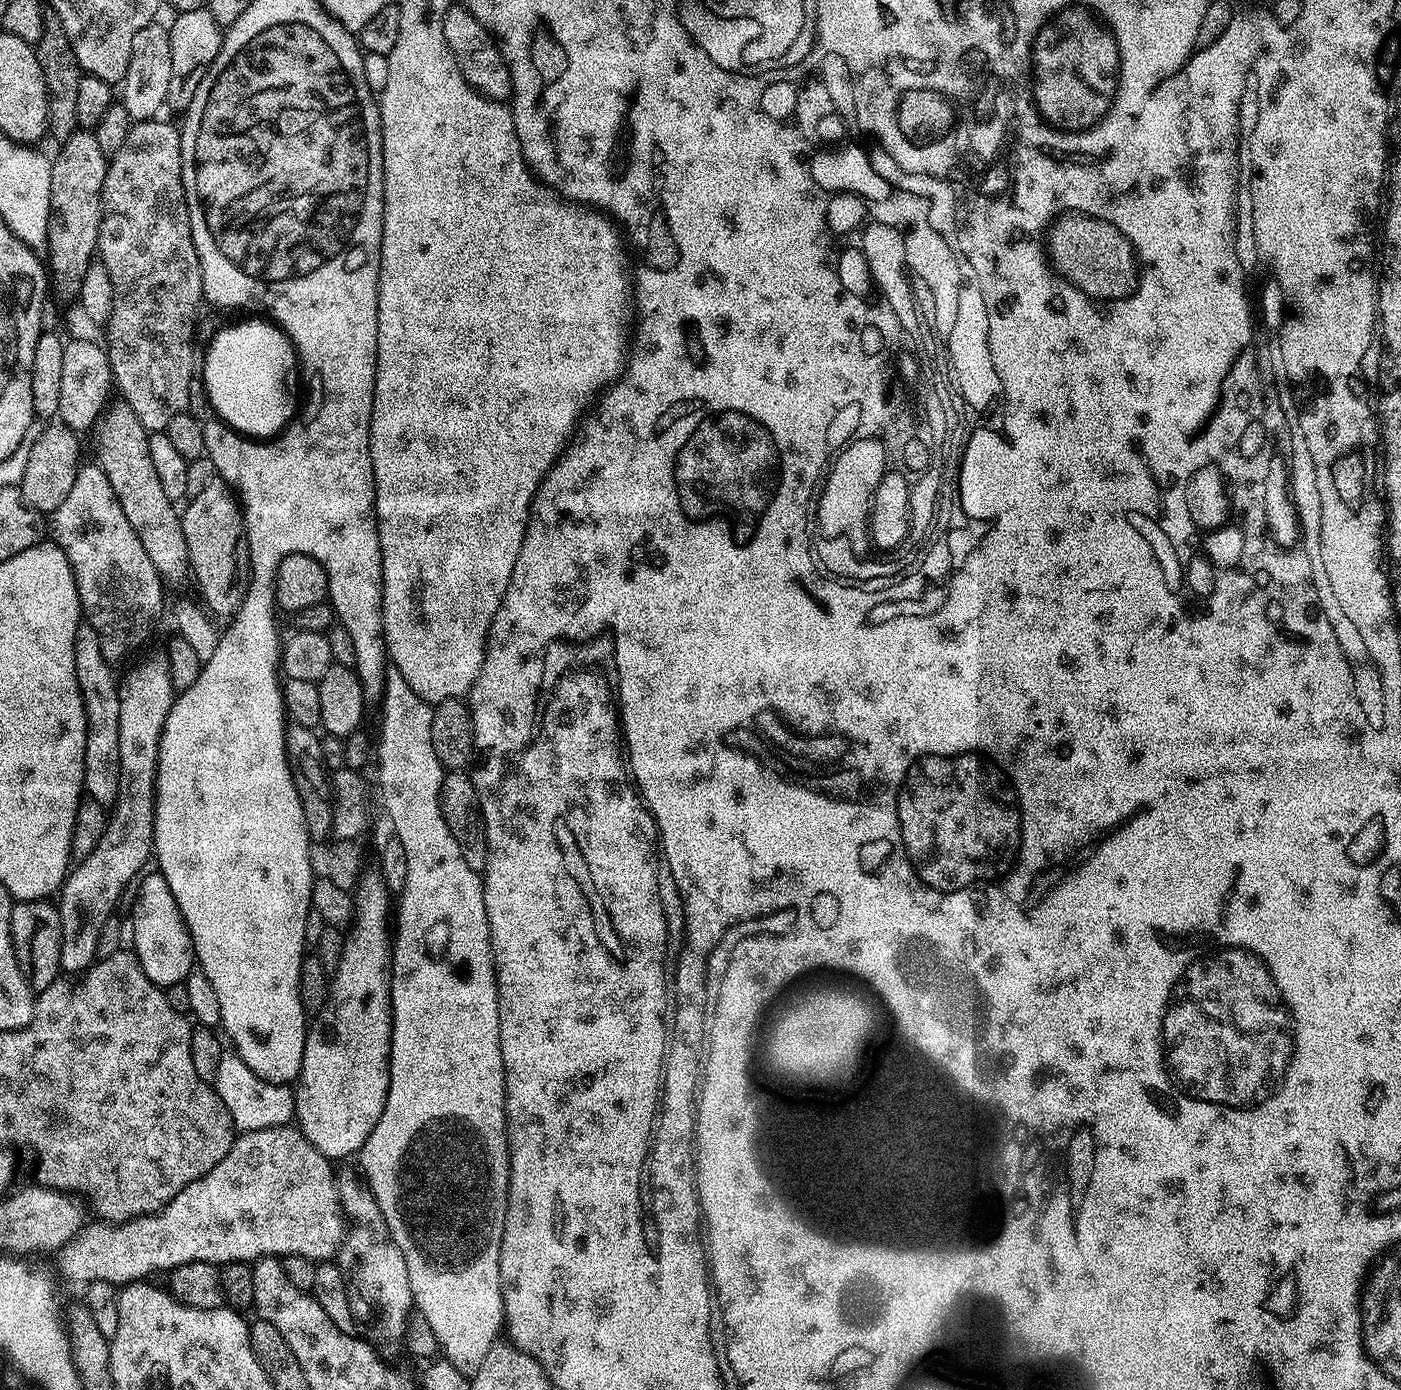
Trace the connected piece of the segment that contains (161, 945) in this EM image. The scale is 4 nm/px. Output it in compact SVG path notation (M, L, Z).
M158 870L141 875L138 880L140 889L136 892L136 901L132 904L132 944L138 962L150 978L160 988L172 984L183 984L194 967L192 935L184 921L184 915L178 910L178 902L170 890L170 882Z

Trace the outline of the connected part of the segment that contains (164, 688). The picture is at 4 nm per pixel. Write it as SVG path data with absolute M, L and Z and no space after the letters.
M163 655L153 660L144 660L129 670L118 684L120 690L120 709L118 710L118 762L120 763L120 785L118 798L111 805L108 825L102 834L102 842L94 846L94 854L79 861L69 871L59 893L58 907L62 922L60 939L60 967L68 974L83 974L96 963L98 957L98 938L102 926L113 919L116 903L120 895L128 888L128 883L135 881L145 871L144 863L150 860L154 852L152 835L156 829L156 763L160 749L160 735L166 726L166 718L172 709L174 689L172 675L167 659Z

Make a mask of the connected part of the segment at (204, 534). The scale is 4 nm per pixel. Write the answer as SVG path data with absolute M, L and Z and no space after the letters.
M217 478L209 480L207 486L198 495L191 497L187 504L188 509L183 509L180 521L186 534L188 562L194 576L196 572L200 592L208 603L207 611L213 617L235 617L244 601L250 579L248 532L244 528L240 501L228 483Z

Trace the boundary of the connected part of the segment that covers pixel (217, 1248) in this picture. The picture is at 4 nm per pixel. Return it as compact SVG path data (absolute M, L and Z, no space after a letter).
M283 1126L275 1128L258 1129L253 1132L241 1131L236 1137L236 1141L230 1146L226 1158L214 1166L202 1178L190 1182L190 1186L182 1189L173 1200L168 1203L161 1212L153 1212L150 1216L135 1216L132 1220L127 1220L124 1224L113 1224L111 1222L95 1222L96 1224L85 1223L61 1248L57 1248L54 1253L56 1268L60 1271L60 1276L64 1280L69 1280L72 1284L87 1286L94 1282L110 1282L117 1286L123 1286L133 1282L143 1281L145 1278L152 1278L155 1272L167 1274L180 1264L186 1262L206 1262L223 1266L225 1264L243 1264L245 1262L255 1262L261 1260L263 1256L275 1256L283 1258L286 1256L303 1256L305 1260L315 1260L317 1262L328 1262L339 1253L341 1244L344 1243L344 1233L346 1231L346 1217L340 1206L340 1190L338 1187L338 1176L332 1173L333 1165L327 1156L323 1156L305 1136L300 1133L299 1127Z

